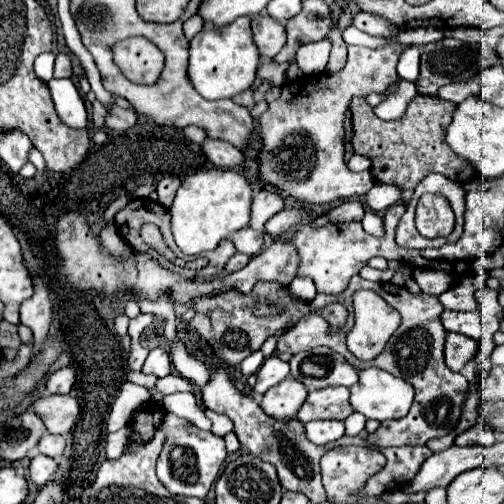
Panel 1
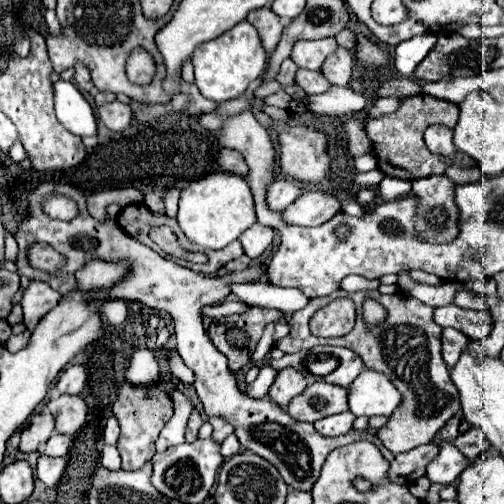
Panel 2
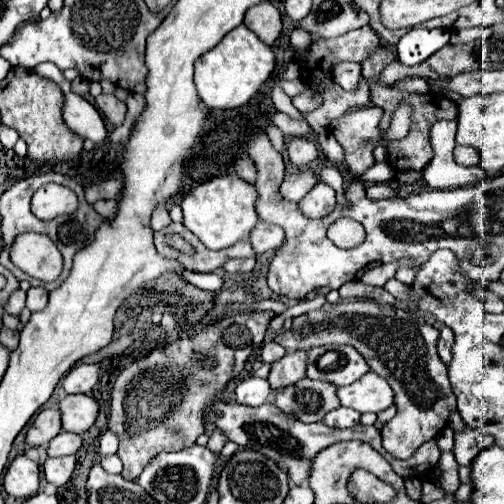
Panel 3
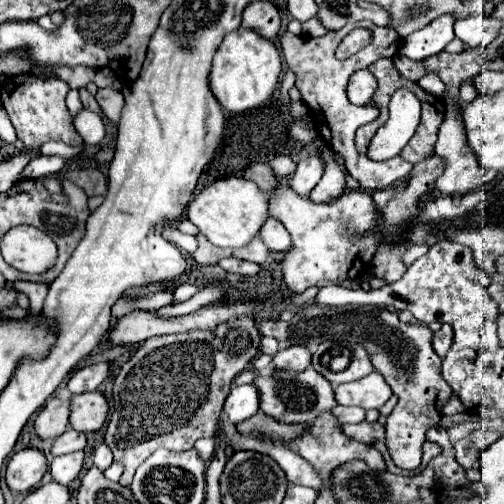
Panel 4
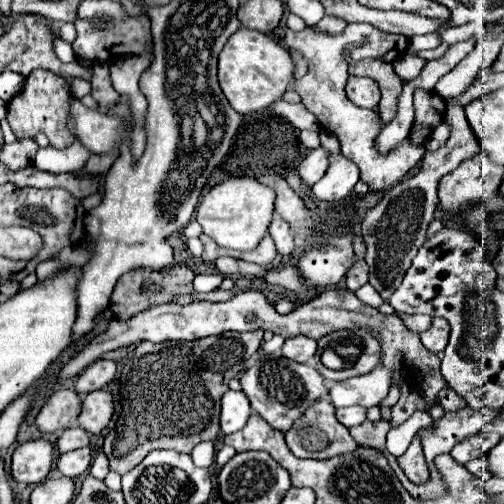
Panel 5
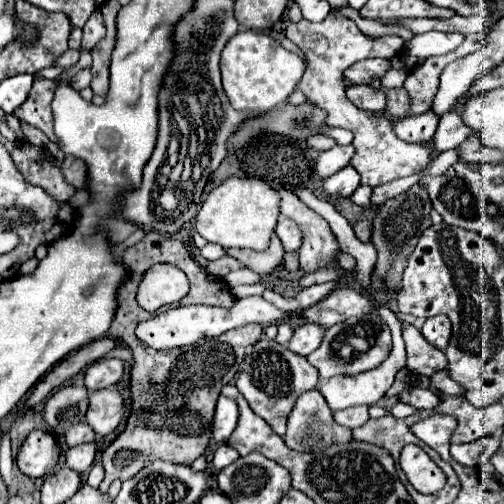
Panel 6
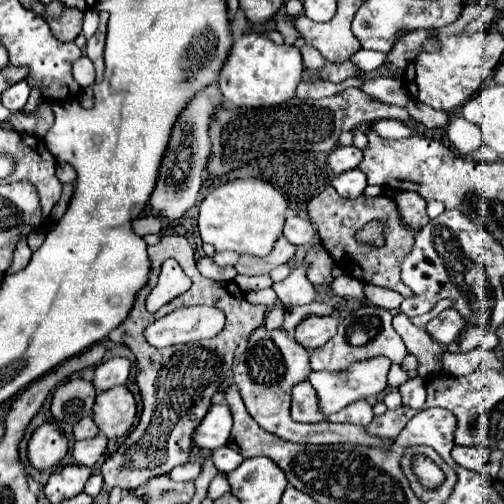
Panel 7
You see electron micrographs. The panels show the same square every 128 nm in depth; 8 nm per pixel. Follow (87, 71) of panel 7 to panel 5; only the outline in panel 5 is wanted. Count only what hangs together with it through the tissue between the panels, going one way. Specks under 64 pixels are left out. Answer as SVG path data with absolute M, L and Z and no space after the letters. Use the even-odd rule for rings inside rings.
M74 78L74 80L70 80L70 92L74 98L80 100L82 96L90 94L90 82L86 82L84 78Z

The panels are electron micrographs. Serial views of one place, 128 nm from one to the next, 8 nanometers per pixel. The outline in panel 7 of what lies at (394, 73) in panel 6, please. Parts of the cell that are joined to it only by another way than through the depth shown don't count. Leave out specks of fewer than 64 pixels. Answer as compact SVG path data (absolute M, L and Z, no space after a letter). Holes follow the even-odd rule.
M368 78L362 80L360 90L364 90L368 96L378 98L386 104L392 106L406 106L410 96L408 96L408 88L402 80L394 80L394 78Z

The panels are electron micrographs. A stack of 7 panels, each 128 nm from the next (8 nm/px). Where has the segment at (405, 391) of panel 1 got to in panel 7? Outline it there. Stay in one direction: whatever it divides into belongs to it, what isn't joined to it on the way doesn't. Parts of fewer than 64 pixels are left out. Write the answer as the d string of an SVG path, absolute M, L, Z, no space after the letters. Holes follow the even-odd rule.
M376 356L372 360L360 360L360 362L352 364L352 368L346 368L344 372L312 372L308 376L308 380L316 388L320 414L330 416L356 400L380 394L386 388L386 376L388 376L390 364L392 362L386 356Z

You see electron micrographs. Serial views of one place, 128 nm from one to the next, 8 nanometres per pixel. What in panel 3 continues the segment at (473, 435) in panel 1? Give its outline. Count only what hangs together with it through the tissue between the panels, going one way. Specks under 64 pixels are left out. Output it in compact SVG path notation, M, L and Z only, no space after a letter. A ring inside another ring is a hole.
M466 428L454 434L454 456L460 466L472 466L478 452L490 448L494 444L494 436L488 432L480 432L474 428Z

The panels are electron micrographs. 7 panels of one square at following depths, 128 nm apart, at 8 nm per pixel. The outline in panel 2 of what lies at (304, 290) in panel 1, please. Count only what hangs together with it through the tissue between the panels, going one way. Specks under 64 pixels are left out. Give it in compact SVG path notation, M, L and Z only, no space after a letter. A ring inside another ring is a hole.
M244 282L232 284L232 294L238 296L248 306L268 306L280 312L296 312L308 306L310 298L306 298L298 288L280 288L272 284L260 282Z

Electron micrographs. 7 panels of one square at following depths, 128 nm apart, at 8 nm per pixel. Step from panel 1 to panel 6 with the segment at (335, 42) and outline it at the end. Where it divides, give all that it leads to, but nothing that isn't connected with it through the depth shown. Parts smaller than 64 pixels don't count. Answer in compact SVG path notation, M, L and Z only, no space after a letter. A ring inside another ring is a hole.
M352 86L346 90L346 96L348 100L362 108L362 110L370 110L370 112L384 112L386 110L386 94L382 90L376 90L376 88L370 88L370 86Z

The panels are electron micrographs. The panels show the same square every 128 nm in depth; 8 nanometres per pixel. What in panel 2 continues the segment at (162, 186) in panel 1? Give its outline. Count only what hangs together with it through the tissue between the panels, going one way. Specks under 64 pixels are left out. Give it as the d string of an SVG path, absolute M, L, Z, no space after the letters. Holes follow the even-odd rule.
M168 190L168 192L164 194L166 216L170 216L170 218L176 218L178 212L178 196L180 196L180 190Z

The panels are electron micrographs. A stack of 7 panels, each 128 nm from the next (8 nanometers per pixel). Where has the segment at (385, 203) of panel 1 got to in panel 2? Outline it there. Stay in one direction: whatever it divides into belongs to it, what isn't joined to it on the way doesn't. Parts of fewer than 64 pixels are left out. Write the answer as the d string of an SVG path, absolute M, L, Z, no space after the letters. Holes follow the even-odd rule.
M386 176L378 186L378 196L382 200L394 200L394 198L410 194L410 188L412 188L410 180L400 180L400 178Z

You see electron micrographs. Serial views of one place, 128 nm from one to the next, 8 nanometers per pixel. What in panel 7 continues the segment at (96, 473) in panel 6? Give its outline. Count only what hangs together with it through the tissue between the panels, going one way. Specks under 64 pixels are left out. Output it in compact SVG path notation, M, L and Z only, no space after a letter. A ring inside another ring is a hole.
M92 474L90 480L88 480L86 486L84 486L84 492L86 492L88 496L96 498L96 496L100 494L100 490L102 490L102 476L100 476L100 474Z

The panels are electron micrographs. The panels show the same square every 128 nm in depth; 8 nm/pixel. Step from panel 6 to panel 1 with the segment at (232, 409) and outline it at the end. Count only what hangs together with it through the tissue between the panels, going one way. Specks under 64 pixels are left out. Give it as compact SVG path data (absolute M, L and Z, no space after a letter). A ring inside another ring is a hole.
M270 356L264 360L264 364L258 370L258 382L254 386L256 394L264 394L268 388L276 386L280 380L284 380L290 374L288 362L282 362L278 356Z

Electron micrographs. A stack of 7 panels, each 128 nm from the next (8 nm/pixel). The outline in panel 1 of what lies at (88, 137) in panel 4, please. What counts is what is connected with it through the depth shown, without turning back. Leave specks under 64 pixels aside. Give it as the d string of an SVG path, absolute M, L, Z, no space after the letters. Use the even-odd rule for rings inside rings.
M52 78L48 82L52 102L56 106L56 112L64 124L68 124L74 130L86 130L88 128L88 114L84 108L84 100L78 94L74 82L70 78L56 80Z

